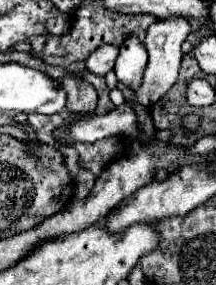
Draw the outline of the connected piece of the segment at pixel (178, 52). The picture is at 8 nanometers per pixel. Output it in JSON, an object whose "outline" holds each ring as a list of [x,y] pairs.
{"outline":[[[180,16],[162,18],[162,20],[156,20],[154,24],[148,26],[146,38],[144,38],[144,46],[148,50],[148,66],[146,66],[146,74],[142,78],[140,88],[134,90],[136,102],[140,102],[142,106],[150,106],[172,88],[172,84],[178,78],[178,70],[180,70],[180,62],[182,62],[182,42],[186,40],[186,36],[190,32],[192,32],[190,20],[180,18]]]}

